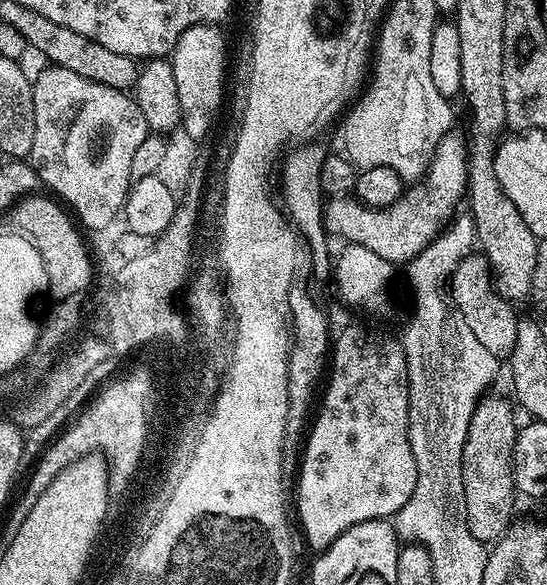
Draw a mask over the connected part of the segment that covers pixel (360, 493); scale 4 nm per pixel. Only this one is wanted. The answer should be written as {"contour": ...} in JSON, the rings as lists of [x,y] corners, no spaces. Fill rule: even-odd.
{"contour":[[[349,325],[341,334],[336,334],[331,345],[331,368],[328,370],[329,390],[321,401],[321,410],[317,413],[317,422],[310,424],[307,436],[303,441],[303,456],[299,461],[299,476],[295,481],[295,517],[301,520],[301,529],[305,532],[305,541],[316,551],[323,551],[343,535],[352,525],[364,521],[380,521],[392,518],[411,499],[411,491],[415,491],[415,455],[411,455],[411,439],[409,438],[409,380],[407,379],[407,363],[401,342],[396,336],[388,337],[377,329],[368,329],[365,325]]]}

